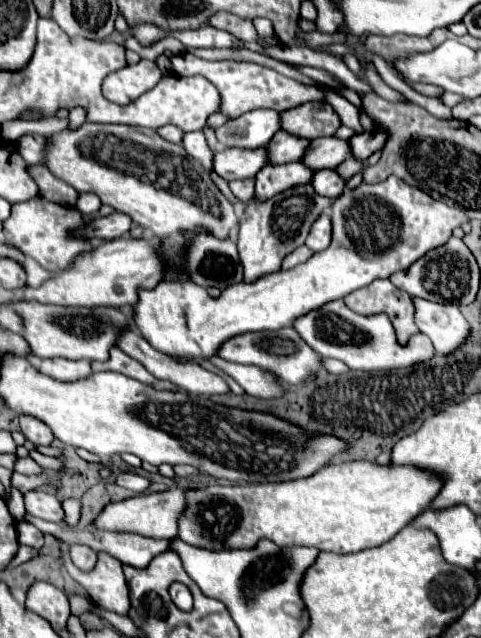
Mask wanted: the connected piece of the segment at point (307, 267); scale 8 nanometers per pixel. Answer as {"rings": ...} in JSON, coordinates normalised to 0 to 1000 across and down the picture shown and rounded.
{"rings":[[[809,276],[800,285],[788,288],[751,288],[738,298],[717,295],[717,301],[692,317],[688,323],[688,345],[692,345],[692,379],[680,392],[655,395],[638,411],[613,417],[605,423],[580,423],[568,429],[543,433],[534,442],[501,442],[476,448],[459,458],[455,467],[439,467],[426,451],[401,442],[335,442],[318,455],[289,455],[289,470],[277,480],[281,508],[297,530],[339,555],[364,558],[405,558],[405,561],[435,561],[451,555],[459,536],[480,527],[509,524],[509,520],[538,520],[538,517],[584,517],[605,511],[613,498],[672,480],[676,473],[717,467],[734,455],[746,455],[771,445],[780,436],[809,436],[817,426],[846,423],[867,404],[884,395],[921,386],[938,370],[942,357],[967,348],[967,335],[950,326],[938,326],[921,317],[892,310],[879,298],[834,285],[830,279]]]}

